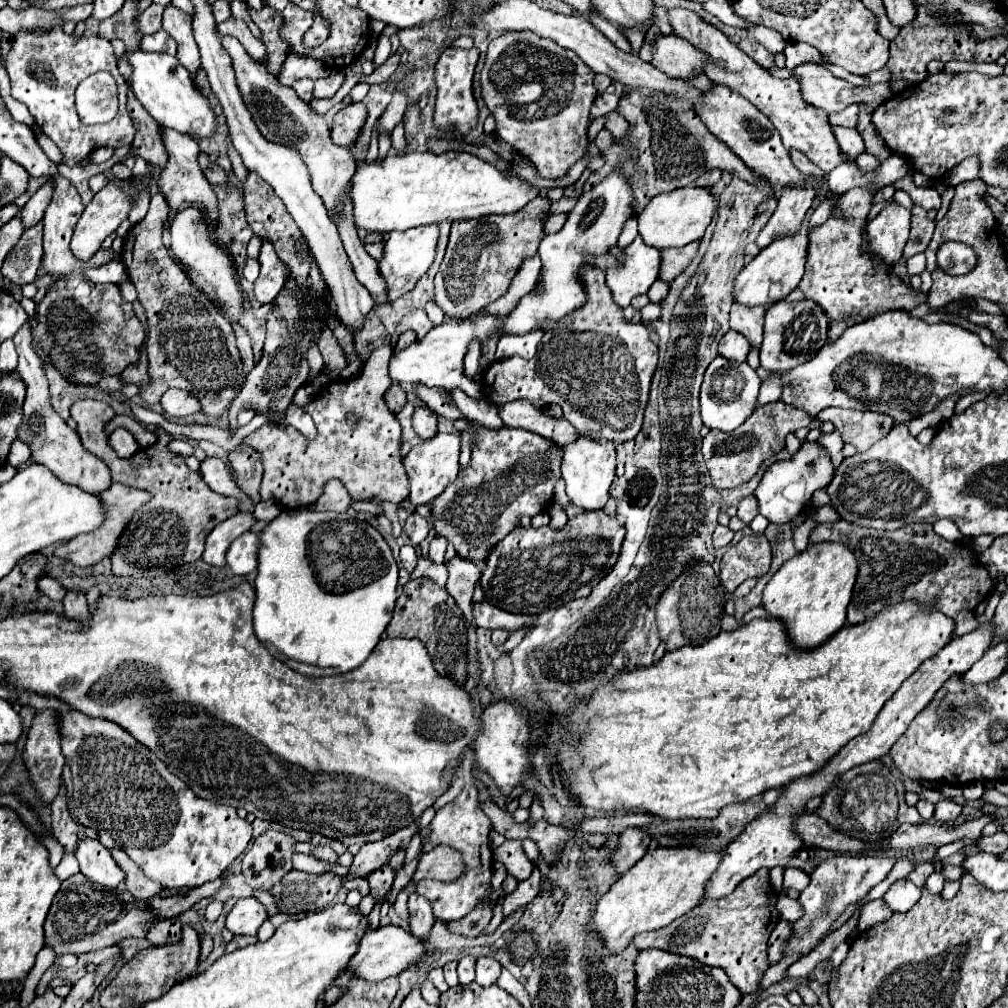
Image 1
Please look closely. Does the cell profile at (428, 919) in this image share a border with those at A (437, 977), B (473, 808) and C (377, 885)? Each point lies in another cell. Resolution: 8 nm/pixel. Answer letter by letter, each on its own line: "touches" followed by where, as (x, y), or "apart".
A: apart
B: touches (429, 902)
C: apart

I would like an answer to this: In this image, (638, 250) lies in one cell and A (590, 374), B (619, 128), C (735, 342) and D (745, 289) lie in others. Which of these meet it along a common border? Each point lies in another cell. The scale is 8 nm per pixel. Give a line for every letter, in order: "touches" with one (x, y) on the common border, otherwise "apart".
A: touches (611, 292)
B: apart
C: apart
D: apart

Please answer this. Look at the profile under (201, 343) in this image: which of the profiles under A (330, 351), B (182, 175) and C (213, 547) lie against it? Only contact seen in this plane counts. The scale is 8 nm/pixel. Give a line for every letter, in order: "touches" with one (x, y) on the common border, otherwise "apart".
A: apart
B: touches (165, 199)
C: apart

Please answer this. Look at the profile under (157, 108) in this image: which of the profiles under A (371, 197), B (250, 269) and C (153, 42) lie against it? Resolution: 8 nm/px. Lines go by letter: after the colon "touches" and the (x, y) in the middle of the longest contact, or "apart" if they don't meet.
A: apart
B: apart
C: touches (157, 51)

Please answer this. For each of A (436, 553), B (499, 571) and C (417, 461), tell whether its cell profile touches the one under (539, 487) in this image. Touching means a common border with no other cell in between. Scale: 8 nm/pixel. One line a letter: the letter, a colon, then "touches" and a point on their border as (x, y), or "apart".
A: touches (442, 536)
B: touches (500, 540)
C: touches (446, 486)

